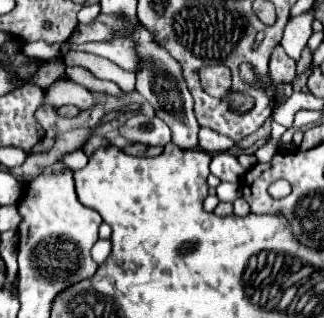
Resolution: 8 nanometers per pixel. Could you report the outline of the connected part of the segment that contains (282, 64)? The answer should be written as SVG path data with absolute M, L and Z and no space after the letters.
M276 46L269 60L269 76L272 78L272 86L268 88L268 94L274 96L274 86L278 82L292 82L296 76L296 62L284 52L284 48Z

